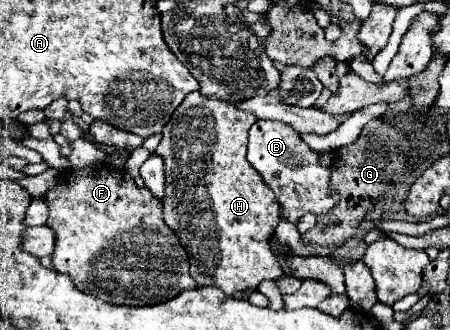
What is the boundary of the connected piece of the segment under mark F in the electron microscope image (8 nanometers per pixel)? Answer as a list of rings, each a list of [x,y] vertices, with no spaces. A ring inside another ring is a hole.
[[[99,163],[87,169],[65,169],[59,173],[59,183],[45,195],[49,217],[47,227],[55,231],[53,269],[67,273],[77,289],[111,305],[143,307],[163,303],[185,289],[195,289],[197,281],[189,277],[187,253],[177,235],[163,221],[163,207],[147,189],[139,189],[125,169],[113,169]]]

